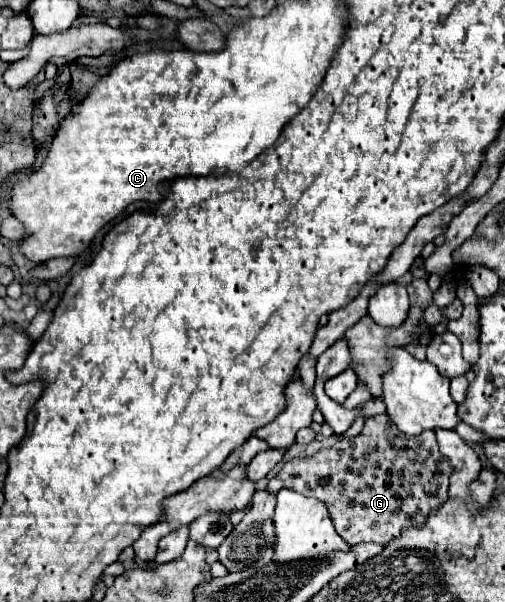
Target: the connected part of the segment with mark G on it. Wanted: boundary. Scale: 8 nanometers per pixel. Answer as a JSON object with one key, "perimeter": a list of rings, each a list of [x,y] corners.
{"perimeter":[[[381,414],[381,416],[367,418],[363,432],[353,438],[343,436],[331,448],[321,448],[311,456],[291,458],[289,462],[283,464],[277,478],[283,480],[285,488],[325,502],[337,534],[349,546],[355,546],[361,542],[375,542],[385,546],[393,538],[397,538],[403,532],[403,528],[423,526],[431,510],[441,508],[445,504],[451,472],[453,472],[453,466],[439,452],[433,430],[423,430],[421,434],[409,438],[401,434],[397,426],[393,426],[387,414]]]}

